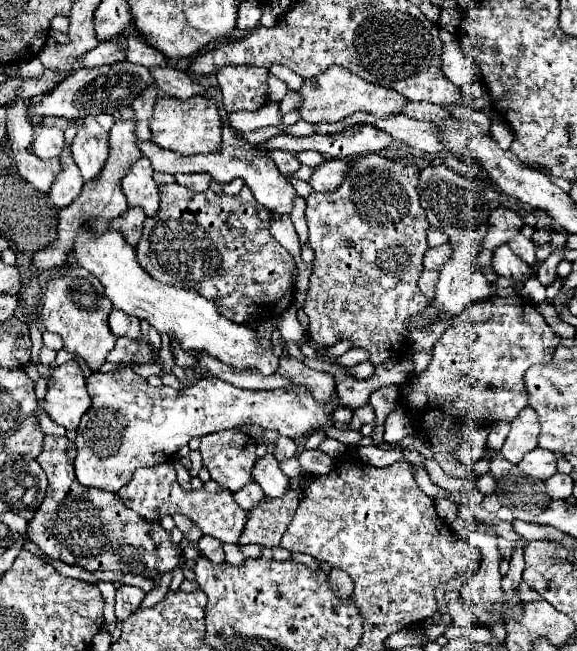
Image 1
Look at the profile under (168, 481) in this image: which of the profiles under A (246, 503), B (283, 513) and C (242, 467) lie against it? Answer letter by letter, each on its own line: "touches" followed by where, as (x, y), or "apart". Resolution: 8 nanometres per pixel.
A: touches (237, 503)
B: touches (243, 527)
C: touches (221, 485)

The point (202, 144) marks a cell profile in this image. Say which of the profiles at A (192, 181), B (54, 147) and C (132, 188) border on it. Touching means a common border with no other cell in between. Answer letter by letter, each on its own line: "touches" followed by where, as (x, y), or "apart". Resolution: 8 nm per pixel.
A: apart
B: apart
C: apart

